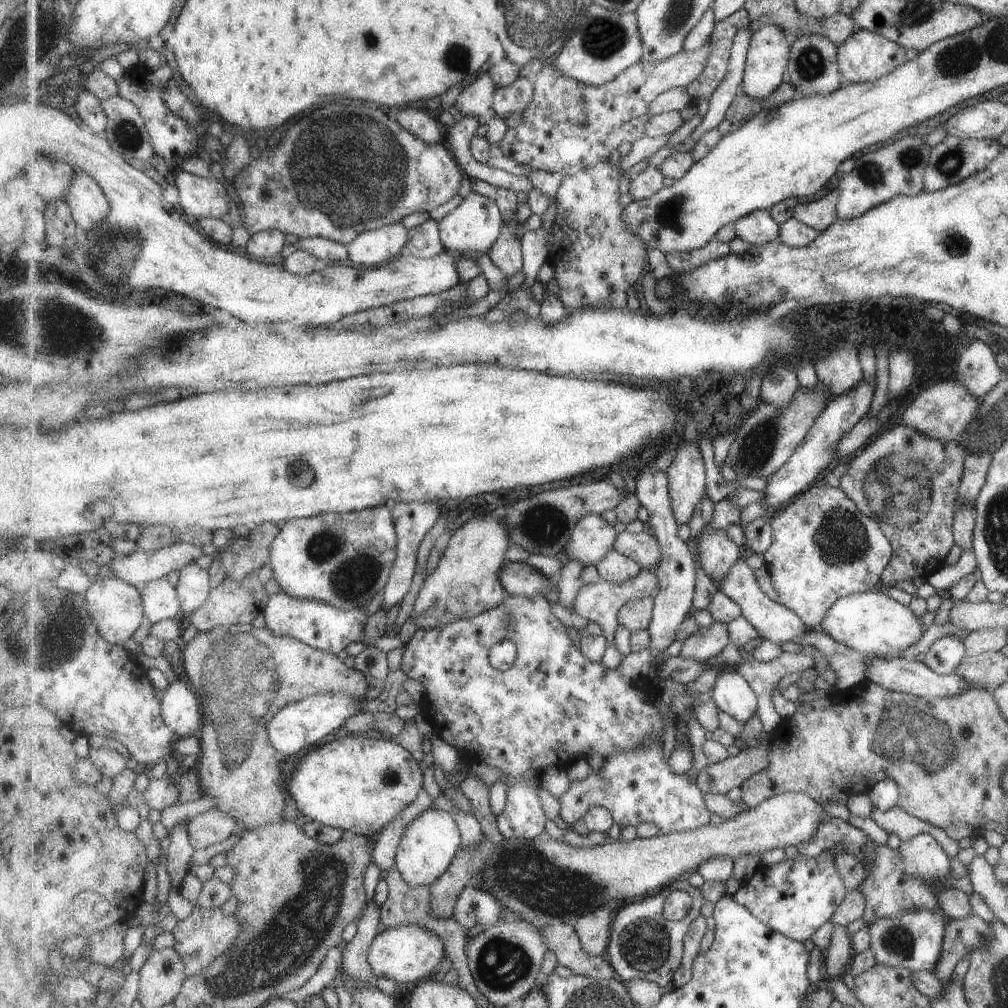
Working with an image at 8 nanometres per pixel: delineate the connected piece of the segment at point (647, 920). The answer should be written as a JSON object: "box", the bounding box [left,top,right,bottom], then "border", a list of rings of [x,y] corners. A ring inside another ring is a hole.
{"box":[606,880,705,988],"border":[[[675,880],[661,890],[646,895],[638,902],[619,906],[606,954],[617,972],[617,977],[623,982],[633,979],[648,980],[660,984],[663,988],[673,983],[676,970],[683,964],[684,944],[687,933],[690,932],[690,924],[702,914],[705,901],[699,887],[691,886],[688,881]],[[677,889],[683,889],[692,894],[694,905],[691,914],[683,920],[670,921],[664,915],[665,903],[668,896]]]}

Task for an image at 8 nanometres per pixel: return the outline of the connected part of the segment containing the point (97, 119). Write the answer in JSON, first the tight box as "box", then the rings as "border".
{"box":[75,88,108,135],"border":[[[85,88],[75,102],[76,112],[83,120],[83,125],[91,132],[105,135],[108,127],[108,116],[105,112],[102,100]]]}

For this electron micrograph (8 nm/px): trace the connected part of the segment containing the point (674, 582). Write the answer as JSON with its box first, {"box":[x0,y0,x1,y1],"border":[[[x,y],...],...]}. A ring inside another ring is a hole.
{"box":[637,466,697,666],"border":[[[647,466],[643,472],[649,472],[649,476],[639,476],[637,482],[637,495],[642,506],[649,512],[647,528],[655,534],[662,548],[662,562],[655,569],[660,578],[661,593],[655,599],[655,608],[648,631],[652,636],[650,644],[651,652],[660,659],[663,666],[667,657],[664,652],[677,640],[677,629],[688,617],[688,612],[693,607],[693,594],[695,594],[695,568],[697,563],[694,554],[691,554],[687,542],[679,536],[680,524],[674,515],[672,498],[670,495],[670,480],[667,470],[662,474],[661,470],[655,470],[653,466]]]}

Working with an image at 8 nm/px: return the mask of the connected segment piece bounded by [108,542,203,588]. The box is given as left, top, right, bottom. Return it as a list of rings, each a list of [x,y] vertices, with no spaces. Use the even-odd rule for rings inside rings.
[[[174,542],[155,551],[136,550],[128,555],[114,556],[109,562],[112,574],[137,587],[146,585],[155,579],[165,577],[173,570],[194,563],[203,556],[203,548],[191,542]]]

